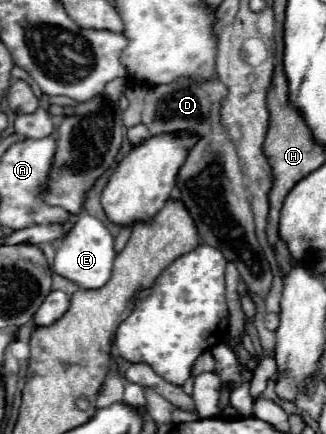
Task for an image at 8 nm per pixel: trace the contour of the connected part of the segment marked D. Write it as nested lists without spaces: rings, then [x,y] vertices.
[[[217,74],[207,82],[197,82],[193,78],[177,78],[169,84],[153,86],[145,96],[143,124],[149,128],[153,136],[159,132],[175,132],[175,130],[191,130],[201,136],[199,144],[195,144],[195,148],[189,152],[177,176],[181,200],[187,204],[199,228],[203,244],[219,248],[223,256],[237,266],[241,278],[247,284],[247,290],[251,294],[265,298],[273,284],[273,272],[255,234],[253,212],[243,190],[237,150],[223,136],[219,116],[223,92],[227,92],[227,88],[223,86]]]

